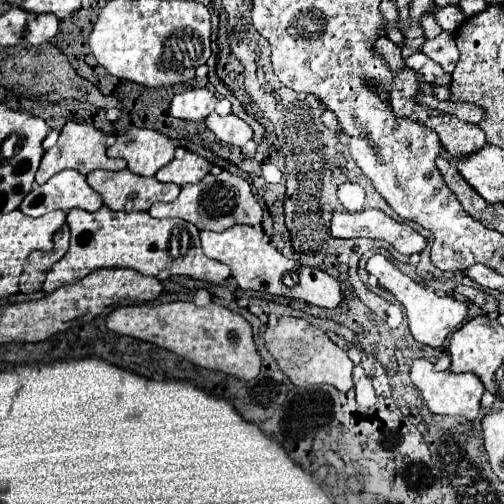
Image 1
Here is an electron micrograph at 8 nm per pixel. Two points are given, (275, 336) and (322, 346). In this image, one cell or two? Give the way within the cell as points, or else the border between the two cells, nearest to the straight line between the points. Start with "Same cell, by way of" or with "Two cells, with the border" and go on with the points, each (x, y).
Same cell, by way of (298, 344)

